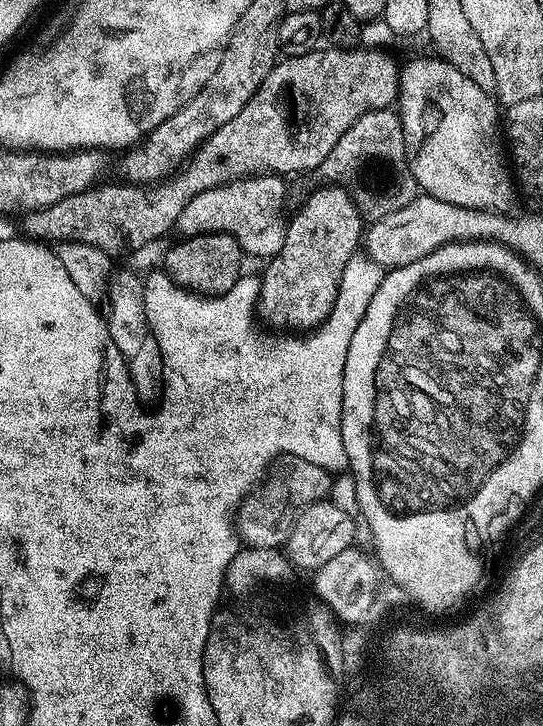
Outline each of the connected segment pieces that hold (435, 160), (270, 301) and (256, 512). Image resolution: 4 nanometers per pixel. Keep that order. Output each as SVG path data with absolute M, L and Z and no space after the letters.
M435 55L424 56L421 60L412 60L408 65L399 69L400 91L398 93L398 115L404 127L404 141L408 151L408 165L416 179L416 187L425 196L433 196L442 202L450 202L454 206L466 206L467 208L478 208L484 211L495 211L507 209L507 204L512 200L512 188L514 192L514 176L510 171L510 160L506 155L506 144L502 139L502 116L498 109L498 104L489 93L482 90L482 86L474 86L462 70L450 66L450 62Z
M335 186L320 187L324 188L318 189L301 208L300 213L293 220L291 217L287 221L282 250L278 250L278 254L265 263L268 265L264 268L264 276L259 277L258 316L261 321L264 319L272 330L287 330L292 334L300 334L305 330L319 329L336 304L346 262L350 262L350 258L357 255L361 247L366 224L348 191Z
M291 454L276 457L268 465L262 479L256 487L240 501L234 513L234 527L236 535L247 547L250 548L277 548L287 545L288 535L294 526L296 516L306 506L317 504L331 493L333 473L328 472L322 466L314 466L314 462L306 462L306 458L298 458Z

